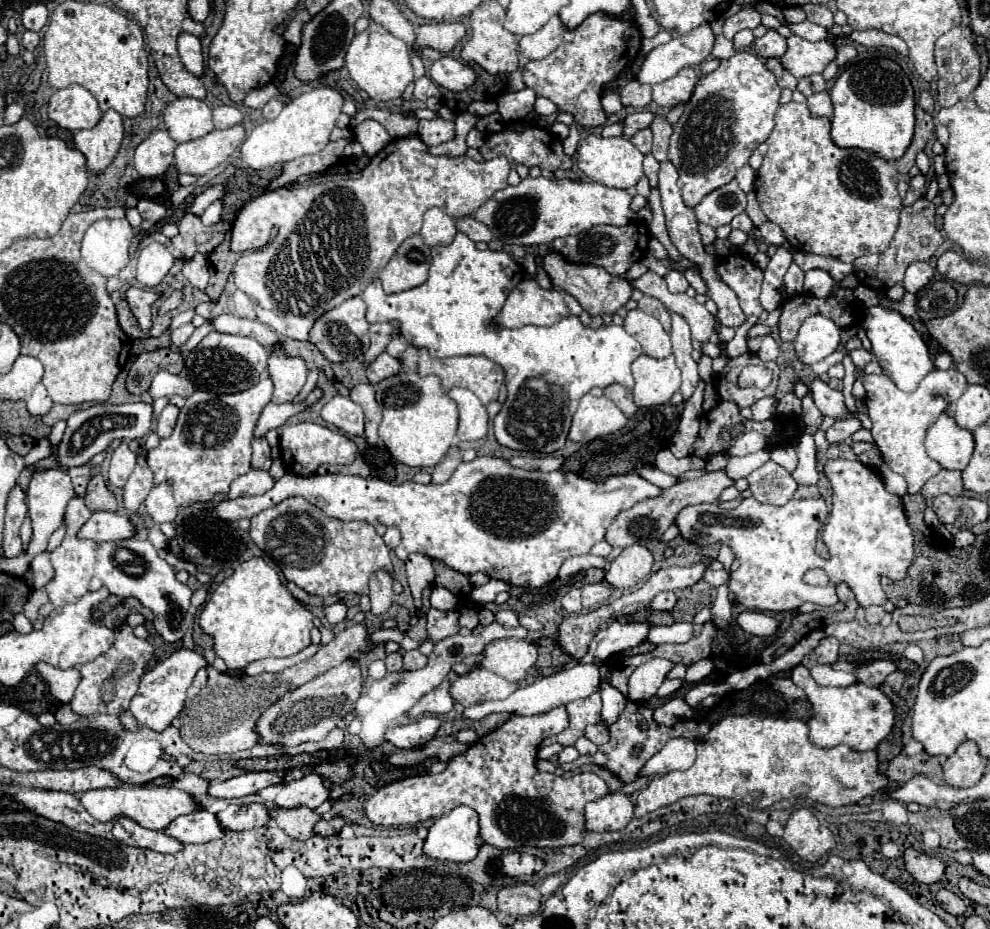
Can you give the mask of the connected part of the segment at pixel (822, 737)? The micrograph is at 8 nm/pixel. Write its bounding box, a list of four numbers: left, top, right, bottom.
[792,665,894,751]

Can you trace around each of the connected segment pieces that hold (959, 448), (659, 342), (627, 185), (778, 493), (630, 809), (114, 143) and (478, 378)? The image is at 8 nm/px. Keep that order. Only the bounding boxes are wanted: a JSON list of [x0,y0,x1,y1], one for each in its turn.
[[926,413,974,471],[624,309,672,359],[576,135,644,189],[748,461,798,505],[584,793,634,831],[74,111,122,171],[418,349,504,405]]

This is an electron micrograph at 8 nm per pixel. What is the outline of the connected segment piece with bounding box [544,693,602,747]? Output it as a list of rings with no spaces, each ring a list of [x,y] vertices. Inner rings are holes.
[[[592,693],[590,697],[584,697],[584,699],[578,699],[578,701],[572,701],[566,705],[566,711],[568,711],[568,717],[570,717],[570,725],[568,729],[564,729],[562,733],[554,735],[554,737],[548,737],[544,739],[544,743],[562,743],[564,747],[566,745],[574,745],[578,737],[584,735],[584,729],[588,725],[594,725],[594,723],[600,723],[602,717],[600,717],[600,707],[602,707],[602,701],[600,701],[600,693]]]

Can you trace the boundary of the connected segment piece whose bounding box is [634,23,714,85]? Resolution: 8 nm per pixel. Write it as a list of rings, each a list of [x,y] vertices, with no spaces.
[[[700,25],[696,31],[690,31],[684,37],[674,37],[666,45],[652,49],[642,61],[634,79],[638,83],[656,85],[666,79],[672,79],[680,69],[690,65],[700,65],[710,57],[714,45],[714,33],[710,25]]]

